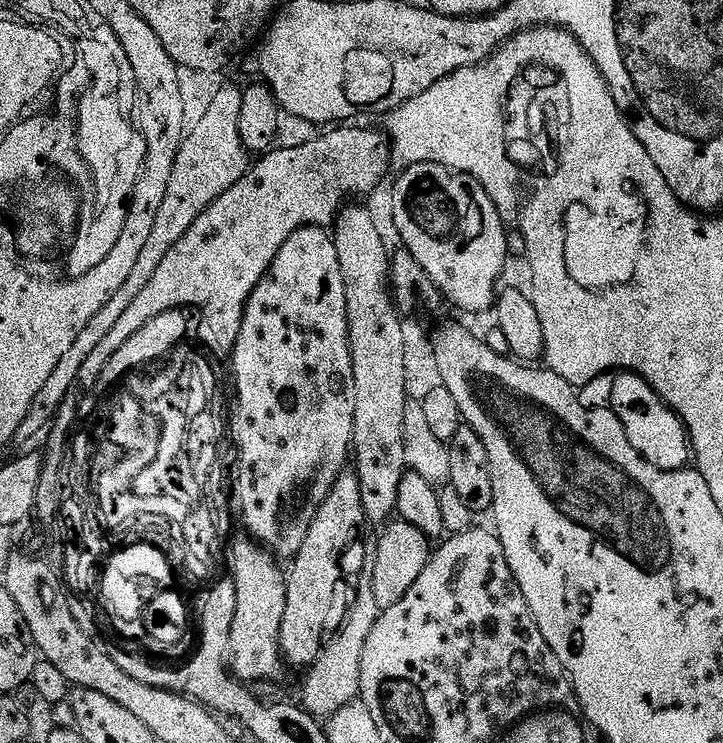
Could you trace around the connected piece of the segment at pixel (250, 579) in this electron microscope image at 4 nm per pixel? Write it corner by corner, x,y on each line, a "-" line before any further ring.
251,539
231,549
230,567
236,579
238,606
234,614
234,626
230,630
230,672
237,680
276,680
286,669
286,661
280,650
280,631
286,614
285,573
280,573
277,557

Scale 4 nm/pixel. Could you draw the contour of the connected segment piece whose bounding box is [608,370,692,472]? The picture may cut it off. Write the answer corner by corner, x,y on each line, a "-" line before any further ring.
619,371
612,379
608,406
620,422
634,450
664,472
680,471
692,458
691,441
680,417
645,379
634,372

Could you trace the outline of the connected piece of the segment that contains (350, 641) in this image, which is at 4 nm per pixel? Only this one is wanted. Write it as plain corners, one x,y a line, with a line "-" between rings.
371,590
355,597
354,603
348,609
348,616
335,636
325,644
319,660
307,669
308,677
304,680
304,689
300,692
299,703
304,711
317,718
329,718
346,707
360,694
360,667
362,666
362,650
366,650
366,638
376,625
381,609
374,602

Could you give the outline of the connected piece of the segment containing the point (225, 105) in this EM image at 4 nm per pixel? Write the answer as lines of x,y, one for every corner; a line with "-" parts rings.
220,88
212,96
212,101
204,108
204,113
196,120
196,125
189,131
180,145
178,158
174,160
174,174
170,174
170,182
166,186
166,198
162,198
162,206
158,206
158,218
154,218
154,230
150,230
150,238
146,241
146,246
142,246
142,254
138,254
138,262
134,265
134,270
130,270
130,278
122,285
122,290
90,318
86,330
74,338
74,346
62,354
58,361
58,366
50,373
50,378
46,378
46,386
38,390
38,398
30,406
26,418
22,422
18,433
19,439
32,440
40,431
47,429
55,421
60,412
62,402
66,394
76,384
78,374
82,370
82,365
86,363
86,358
94,354
95,348
100,345
102,338
114,330
118,323
118,318
122,318
122,313
129,308
130,302
142,294
146,287
146,282
154,278
154,270
158,270
162,258
170,254
172,247
194,226
196,219
206,211
214,201
219,198
234,182
238,182
250,167
250,153
244,147
244,139
240,133
240,119
242,118
242,91
237,88

